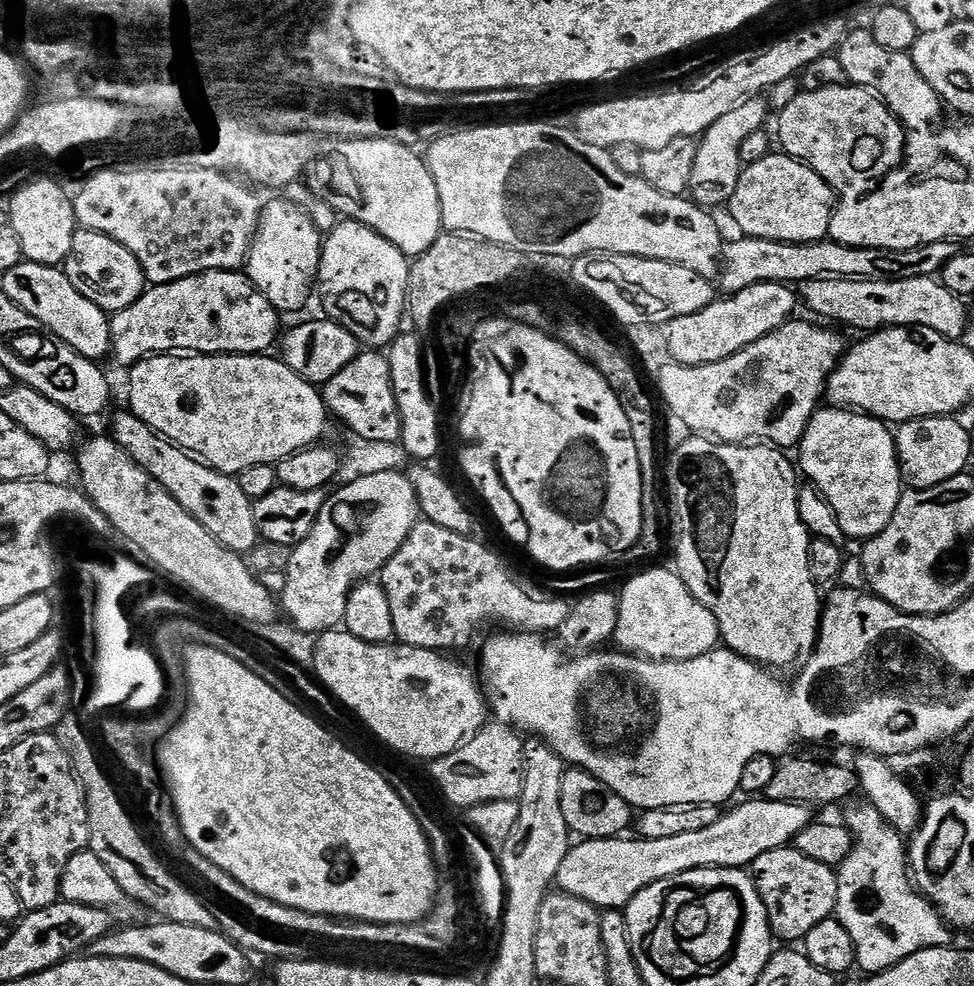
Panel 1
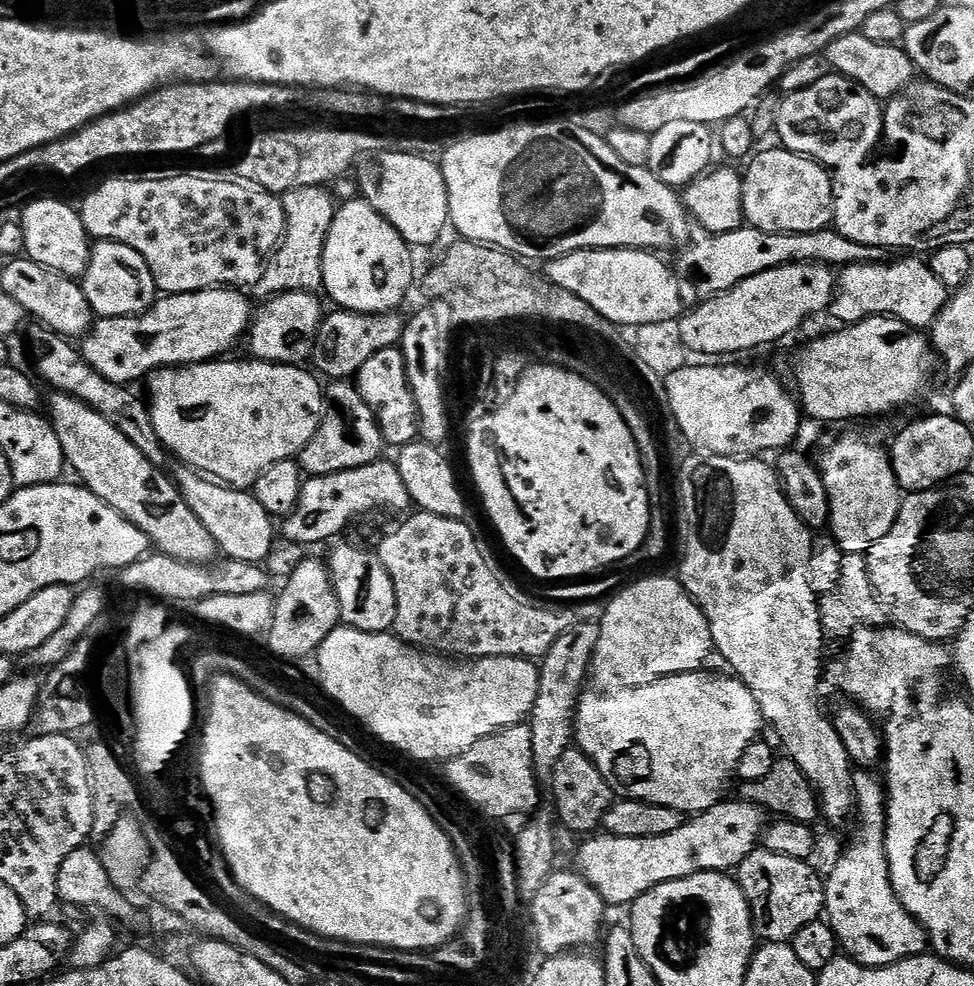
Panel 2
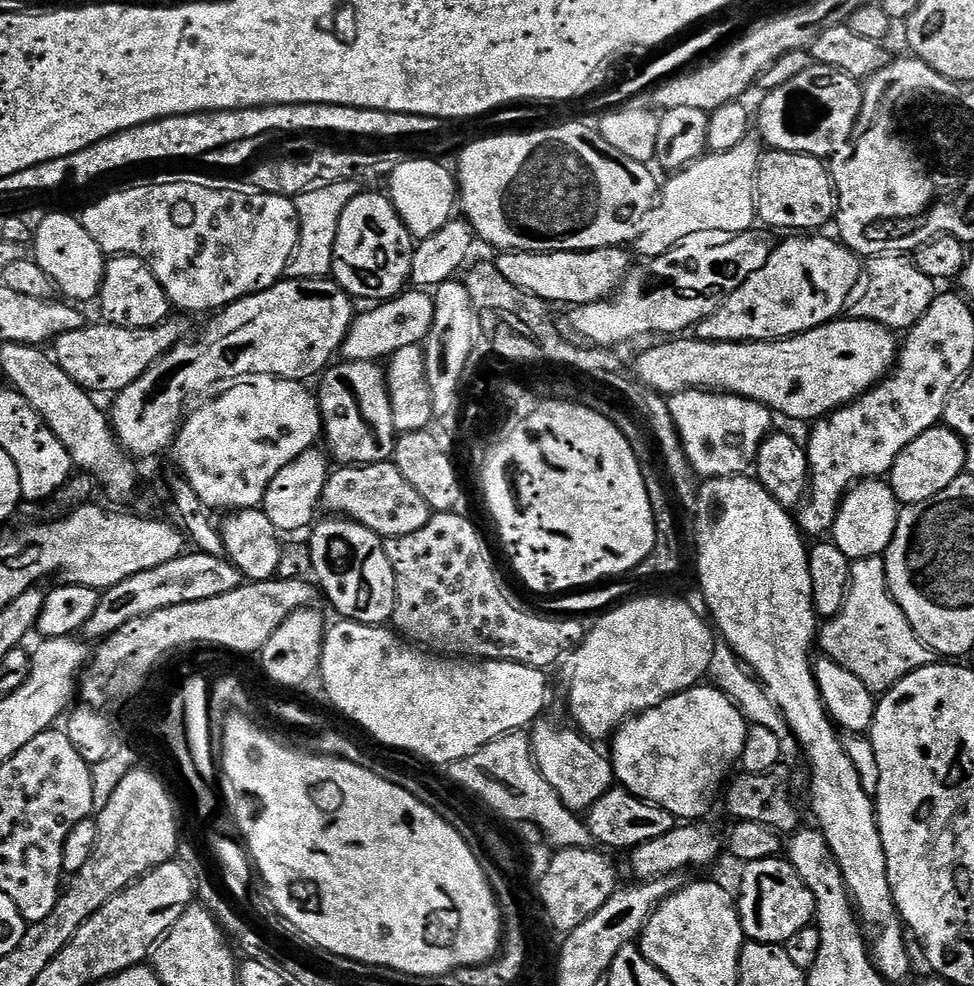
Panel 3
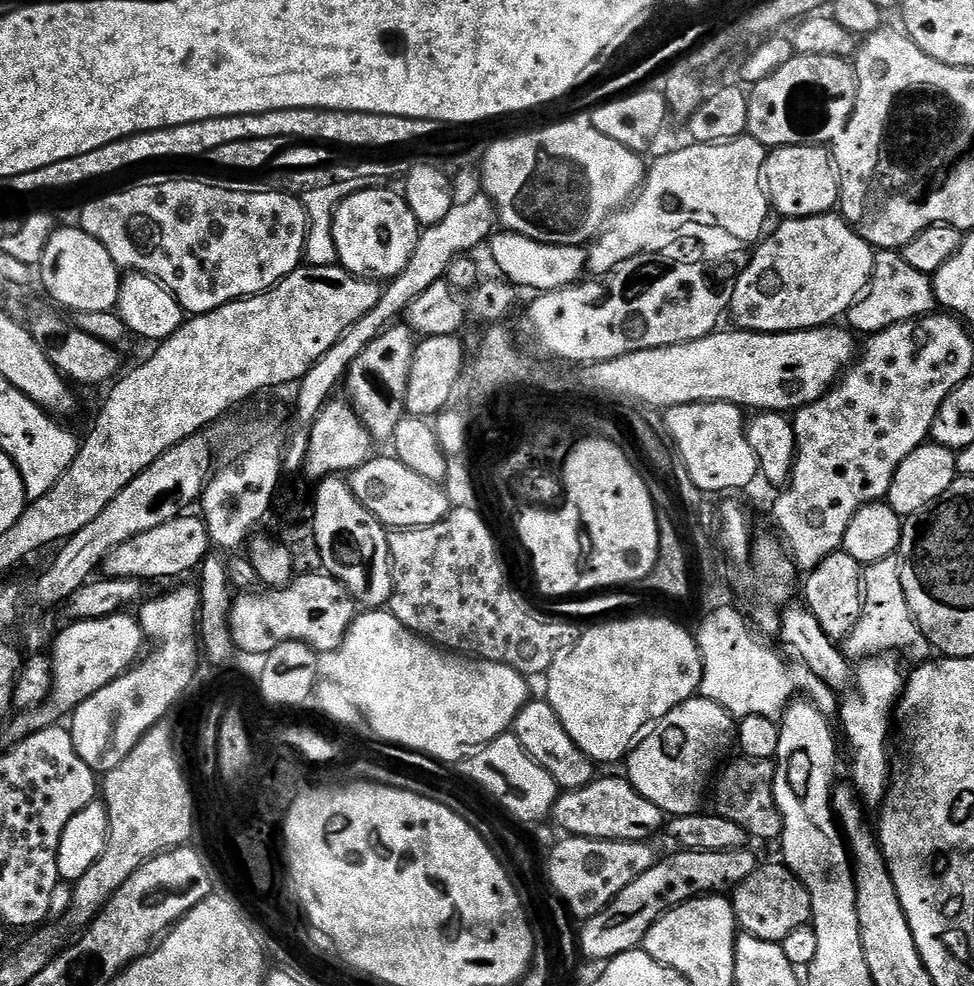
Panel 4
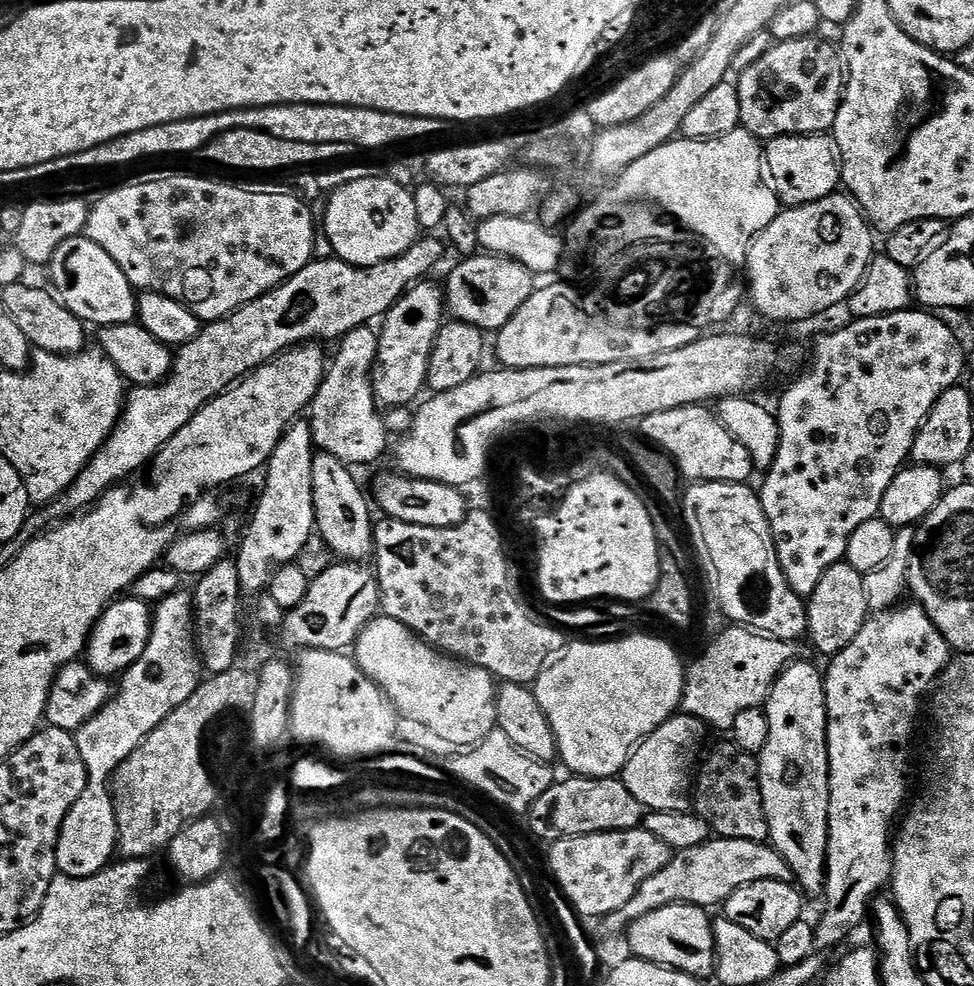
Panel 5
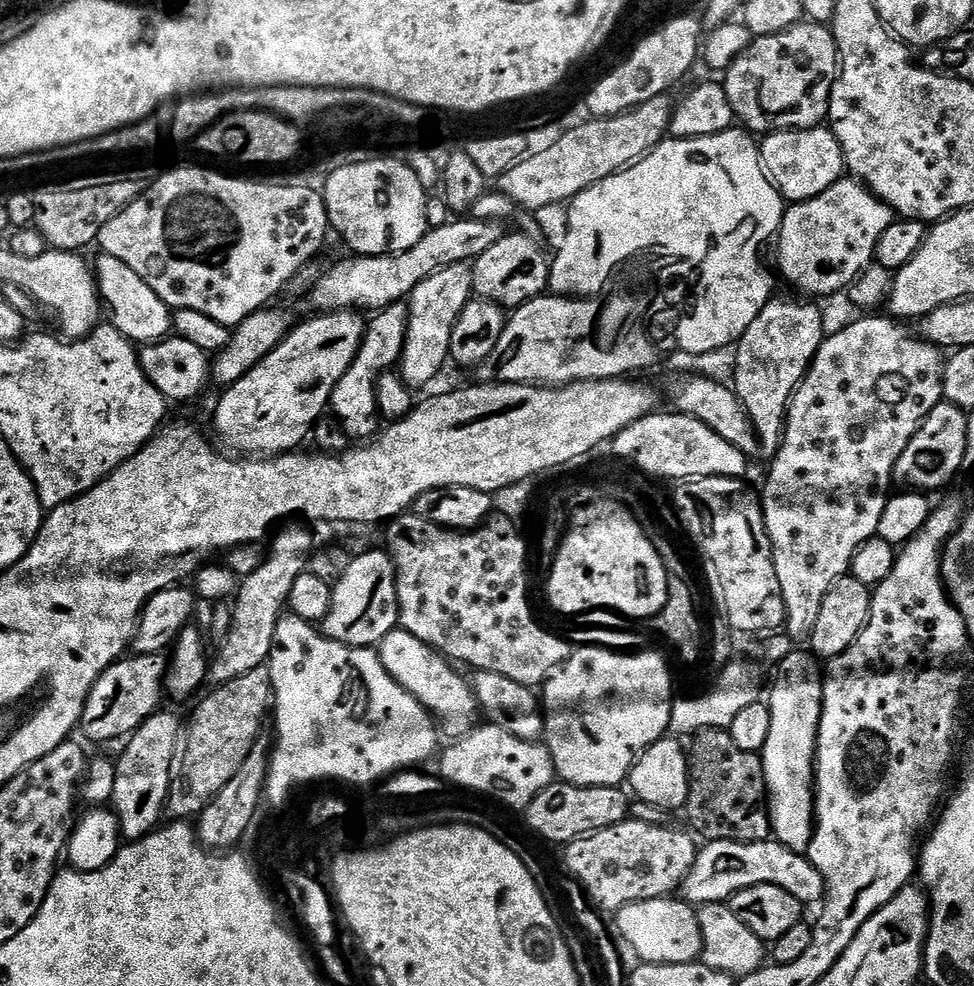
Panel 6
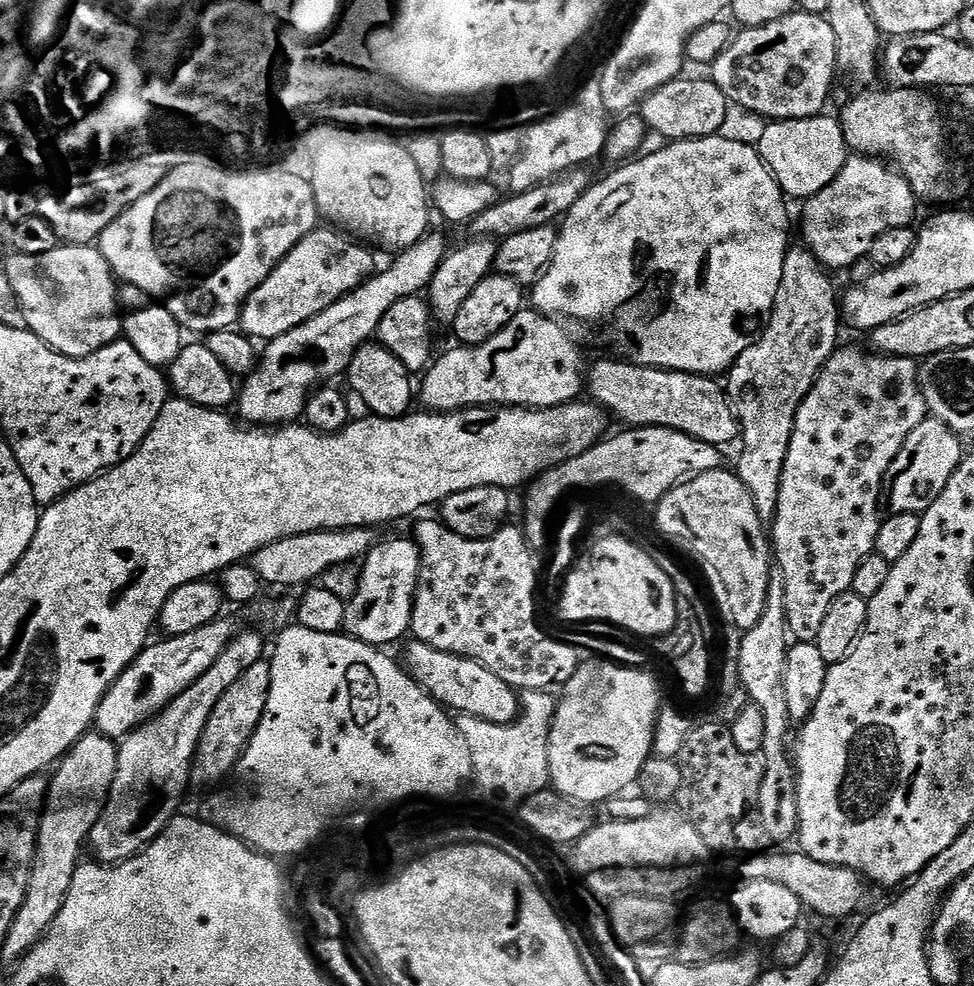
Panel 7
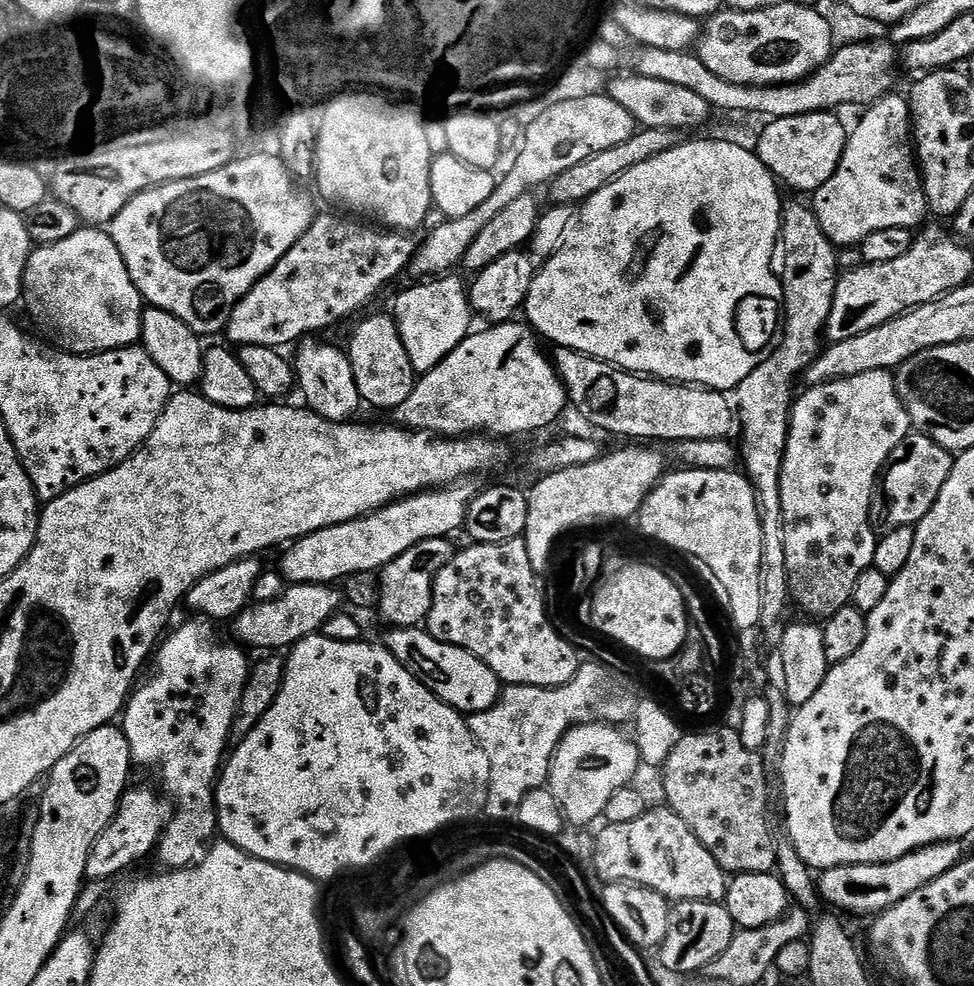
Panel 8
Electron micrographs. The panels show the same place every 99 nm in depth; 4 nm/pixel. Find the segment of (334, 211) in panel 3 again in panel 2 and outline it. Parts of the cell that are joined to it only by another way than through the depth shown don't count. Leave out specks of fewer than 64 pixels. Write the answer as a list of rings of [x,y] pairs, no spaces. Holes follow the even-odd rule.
[[[302,187],[283,193],[284,238],[274,254],[274,264],[267,265],[252,292],[260,300],[286,292],[319,291],[324,279],[324,248],[335,216],[336,202],[325,187]]]

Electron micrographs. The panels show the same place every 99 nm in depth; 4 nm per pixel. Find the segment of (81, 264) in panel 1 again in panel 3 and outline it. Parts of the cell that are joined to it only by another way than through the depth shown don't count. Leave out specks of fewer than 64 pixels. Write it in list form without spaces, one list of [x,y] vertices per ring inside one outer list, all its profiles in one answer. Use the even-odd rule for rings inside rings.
[[[113,256],[104,265],[104,277],[98,297],[100,312],[107,323],[127,328],[153,328],[170,316],[170,301],[166,290],[154,274],[136,256]]]

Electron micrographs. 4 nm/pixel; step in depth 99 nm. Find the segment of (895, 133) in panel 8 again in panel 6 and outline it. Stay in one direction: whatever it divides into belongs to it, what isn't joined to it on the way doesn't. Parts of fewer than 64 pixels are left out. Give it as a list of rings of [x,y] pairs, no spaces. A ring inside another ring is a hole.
[[[841,178],[822,194],[793,203],[784,213],[784,221],[780,224],[778,233],[778,243],[775,245],[776,256],[780,259],[780,272],[784,275],[785,282],[793,284],[800,291],[797,293],[808,298],[832,296],[840,291],[843,293],[851,288],[852,283],[862,272],[865,272],[869,264],[873,263],[878,238],[882,238],[886,226],[890,226],[893,219],[892,209],[883,204],[865,184],[861,184],[855,178]]]

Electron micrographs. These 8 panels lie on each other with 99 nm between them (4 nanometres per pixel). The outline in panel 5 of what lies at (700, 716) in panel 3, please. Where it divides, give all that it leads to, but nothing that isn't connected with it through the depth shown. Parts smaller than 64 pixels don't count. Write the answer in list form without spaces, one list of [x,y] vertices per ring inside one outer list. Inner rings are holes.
[[[687,714],[671,716],[638,745],[626,762],[622,773],[626,790],[630,790],[630,794],[634,794],[634,798],[638,798],[645,809],[654,812],[689,811],[694,769],[697,767],[696,755],[704,744],[704,732],[706,725],[698,718]]]

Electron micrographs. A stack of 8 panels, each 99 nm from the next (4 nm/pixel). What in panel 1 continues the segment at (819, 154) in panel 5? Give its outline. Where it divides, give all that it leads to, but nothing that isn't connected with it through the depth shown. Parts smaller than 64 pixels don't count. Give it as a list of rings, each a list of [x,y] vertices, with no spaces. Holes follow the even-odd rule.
[[[769,154],[762,162],[747,165],[738,178],[738,186],[732,199],[728,201],[727,211],[732,211],[732,220],[745,236],[766,238],[774,242],[790,242],[791,244],[816,244],[825,239],[830,230],[830,222],[834,211],[834,193],[826,181],[808,164],[787,154]]]

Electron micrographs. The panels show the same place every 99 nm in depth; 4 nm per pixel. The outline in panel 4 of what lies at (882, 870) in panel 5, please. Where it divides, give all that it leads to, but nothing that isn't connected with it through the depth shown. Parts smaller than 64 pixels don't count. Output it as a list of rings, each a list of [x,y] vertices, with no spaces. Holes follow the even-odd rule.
[[[895,655],[870,657],[863,661],[854,672],[854,689],[848,697],[843,697],[839,705],[838,723],[844,727],[848,748],[852,751],[851,787],[865,805],[883,805],[888,795],[890,783],[890,748],[888,735],[894,732],[894,713],[904,693],[906,683],[905,669],[896,665]]]

